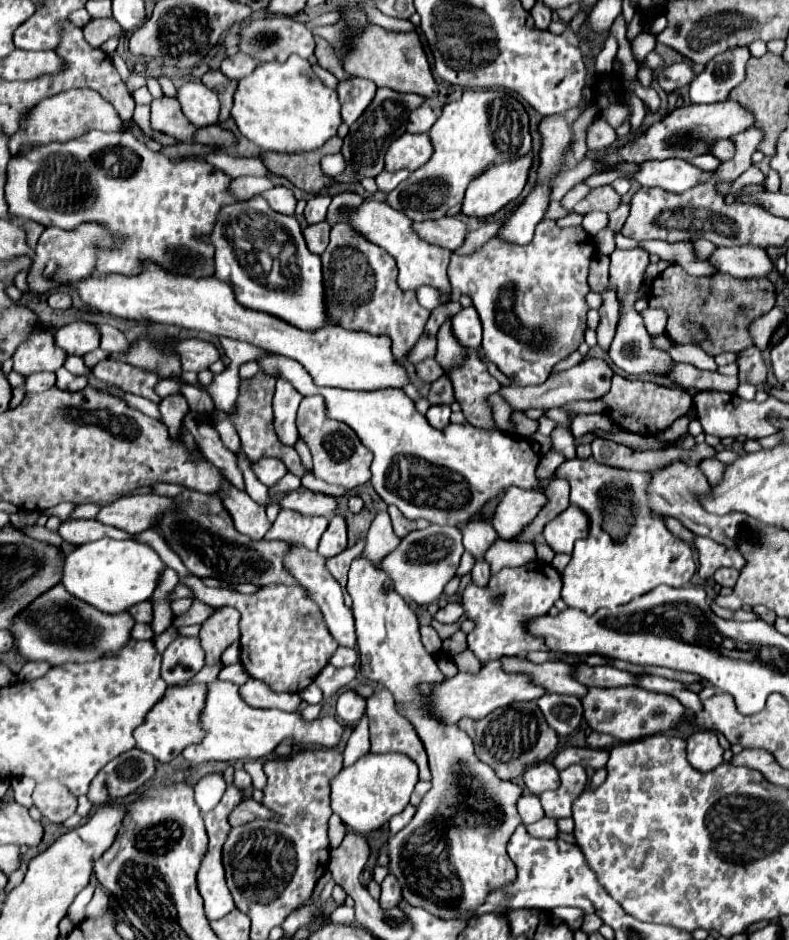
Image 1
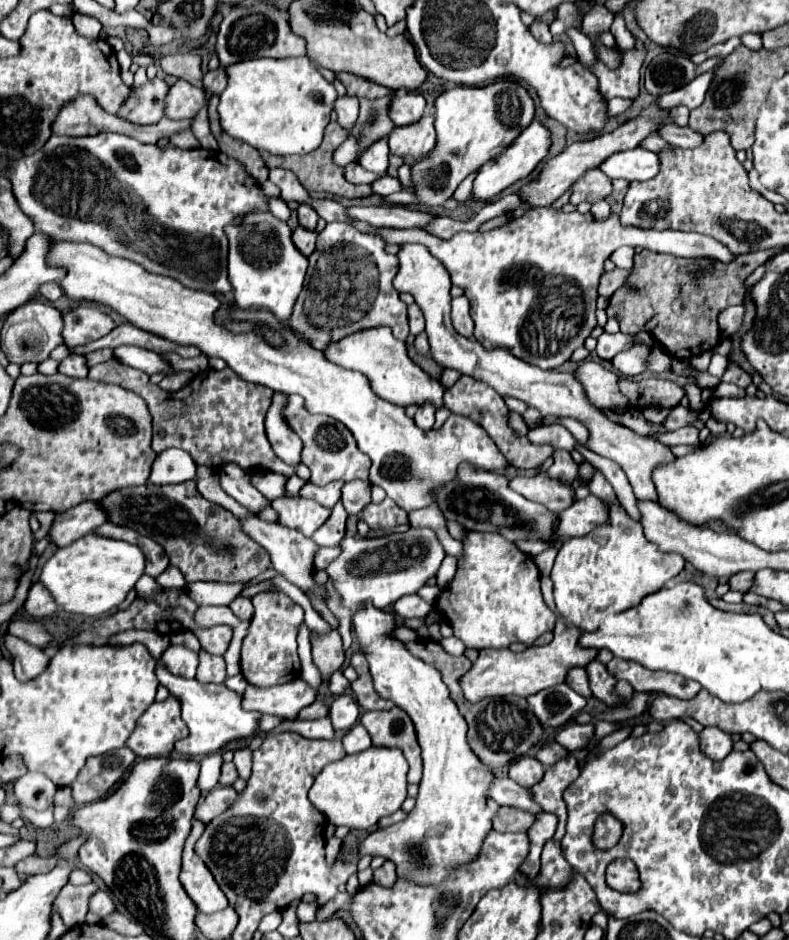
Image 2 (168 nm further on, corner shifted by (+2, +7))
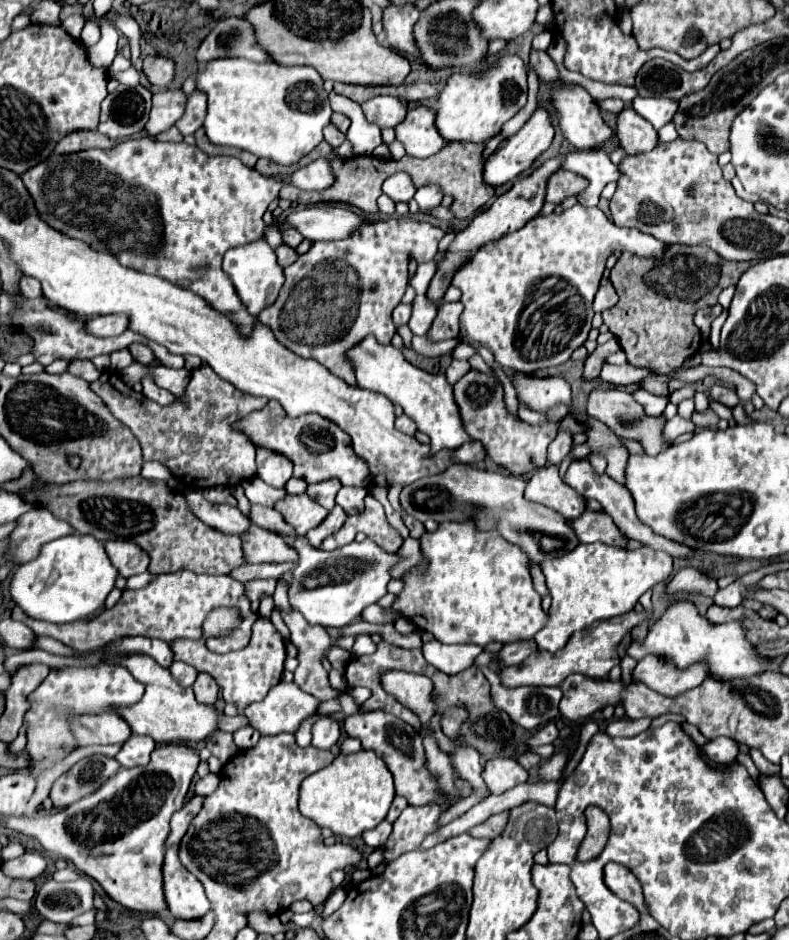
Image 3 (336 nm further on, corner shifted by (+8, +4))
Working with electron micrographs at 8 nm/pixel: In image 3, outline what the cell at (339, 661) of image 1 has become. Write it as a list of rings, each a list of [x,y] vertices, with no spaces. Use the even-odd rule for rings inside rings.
[[[279,611],[279,613],[281,613],[285,625],[287,625],[289,631],[291,631],[291,641],[299,647],[299,657],[297,657],[297,659],[299,659],[299,667],[297,667],[297,671],[295,671],[295,683],[299,685],[299,689],[311,693],[311,695],[317,697],[319,701],[337,699],[341,693],[347,693],[347,691],[337,691],[337,689],[333,689],[333,687],[329,685],[327,671],[323,669],[323,663],[321,663],[323,653],[325,653],[325,651],[329,649],[329,645],[331,645],[329,633],[327,633],[321,625],[309,625],[299,611],[289,611],[289,613]]]

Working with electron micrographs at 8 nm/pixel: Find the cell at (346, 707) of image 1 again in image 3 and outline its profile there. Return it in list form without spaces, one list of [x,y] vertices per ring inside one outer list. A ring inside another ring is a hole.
[[[319,717],[317,723],[313,725],[311,733],[313,733],[311,745],[313,745],[315,749],[327,751],[327,749],[331,749],[331,747],[339,741],[341,727],[339,727],[339,723],[337,723],[333,717]]]

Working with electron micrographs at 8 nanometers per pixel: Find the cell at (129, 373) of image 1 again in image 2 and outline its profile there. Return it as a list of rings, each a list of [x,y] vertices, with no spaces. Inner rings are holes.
[[[111,358],[107,362],[91,366],[89,368],[89,378],[99,380],[99,382],[107,382],[107,384],[123,386],[123,388],[139,394],[147,402],[149,412],[153,416],[153,444],[151,446],[153,446],[153,450],[157,454],[167,450],[167,448],[171,448],[171,446],[177,446],[177,448],[187,450],[197,464],[205,464],[205,466],[211,466],[215,470],[223,462],[237,462],[243,470],[261,468],[261,470],[271,470],[271,472],[279,472],[279,474],[285,474],[285,476],[293,476],[295,474],[293,466],[281,462],[273,454],[273,448],[269,446],[269,440],[267,440],[267,434],[265,434],[263,420],[265,420],[267,408],[271,404],[273,390],[269,390],[267,386],[257,386],[253,382],[241,380],[229,368],[225,368],[225,370],[205,370],[205,372],[197,374],[183,390],[173,392],[173,394],[161,390],[155,384],[151,384],[149,382],[149,374],[141,374],[141,370],[133,370],[131,366],[125,366],[117,358]]]

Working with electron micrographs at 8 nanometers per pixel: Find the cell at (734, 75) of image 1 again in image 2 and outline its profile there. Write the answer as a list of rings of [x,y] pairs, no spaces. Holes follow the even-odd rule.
[[[715,66],[713,70],[709,70],[709,72],[701,74],[701,76],[697,76],[693,82],[685,84],[685,86],[681,86],[681,88],[669,92],[669,94],[659,96],[659,106],[661,106],[665,112],[669,112],[671,108],[675,108],[675,106],[679,106],[679,104],[687,106],[689,110],[701,106],[701,102],[705,100],[707,90],[709,90],[709,86],[711,86],[711,82],[713,82],[713,74],[715,74],[715,72],[717,72],[717,66]]]

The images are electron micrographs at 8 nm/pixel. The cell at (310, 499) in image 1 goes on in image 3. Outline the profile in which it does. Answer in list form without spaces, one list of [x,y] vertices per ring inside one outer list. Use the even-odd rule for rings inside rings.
[[[329,479],[323,483],[315,483],[307,487],[307,495],[317,501],[319,505],[323,505],[325,509],[333,509],[335,507],[335,495],[341,489],[341,481],[339,479]]]

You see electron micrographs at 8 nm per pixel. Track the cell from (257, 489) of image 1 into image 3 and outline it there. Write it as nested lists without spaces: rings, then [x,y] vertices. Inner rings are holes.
[[[303,537],[295,541],[295,549],[299,553],[299,565],[295,565],[289,583],[289,605],[311,625],[321,625],[325,629],[341,629],[349,625],[367,605],[383,597],[391,579],[389,567],[397,561],[395,553],[383,553],[371,539],[365,539],[363,543],[353,541],[333,551],[319,551]]]

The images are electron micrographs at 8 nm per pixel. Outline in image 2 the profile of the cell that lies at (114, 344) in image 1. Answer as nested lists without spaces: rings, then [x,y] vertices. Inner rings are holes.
[[[117,346],[115,350],[115,358],[125,362],[127,366],[131,368],[139,368],[147,374],[155,374],[155,372],[165,372],[165,374],[171,374],[173,368],[169,368],[157,354],[145,350],[145,348],[139,348],[139,346]]]

